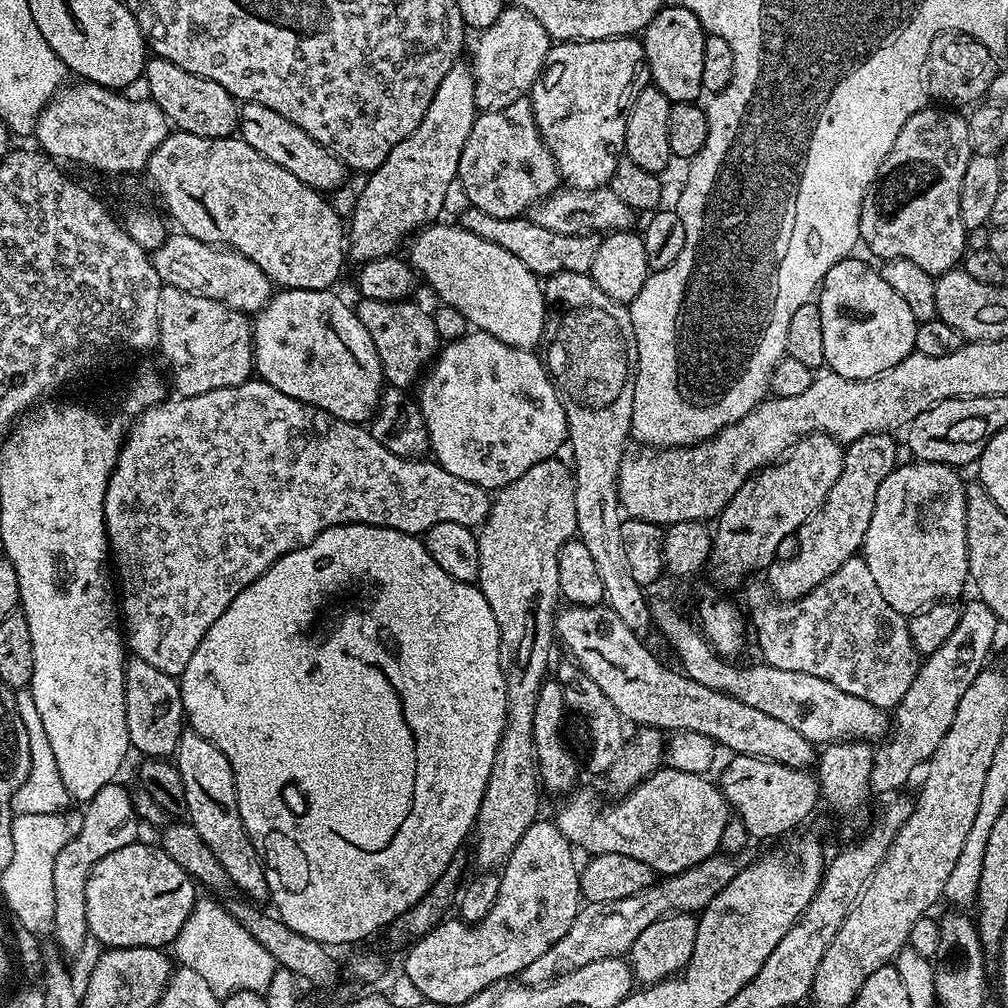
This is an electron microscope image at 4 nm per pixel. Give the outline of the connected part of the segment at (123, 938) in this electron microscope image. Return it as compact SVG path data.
M133 842L122 846L113 853L106 854L104 858L98 861L92 868L88 881L85 884L85 910L86 922L88 923L88 931L91 939L101 940L104 946L108 948L159 948L163 949L164 944L171 945L175 941L176 935L182 930L182 926L186 922L186 918L192 913L192 908L198 899L196 893L197 885L194 883L192 876L189 875L188 870L182 867L174 858L168 856L163 847L156 846L151 848L148 844L140 844L140 842Z

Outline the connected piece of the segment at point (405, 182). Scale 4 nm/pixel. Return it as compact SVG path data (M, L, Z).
M463 63L455 64L450 74L442 78L442 86L438 86L438 94L434 94L434 102L430 102L430 110L426 110L414 134L398 142L398 146L390 150L382 166L371 169L367 173L368 181L365 182L364 189L361 190L360 197L352 208L352 228L350 224L346 232L346 252L351 259L353 256L354 259L360 260L359 262L367 262L393 255L397 251L396 247L404 239L407 241L417 230L441 219L446 189L449 188L450 182L458 179L456 171L458 162L462 158L462 146L466 146L466 138L478 115L476 100L473 98L472 81L472 75L465 65L463 68Z

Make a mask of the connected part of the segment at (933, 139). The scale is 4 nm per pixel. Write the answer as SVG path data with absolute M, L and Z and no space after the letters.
M932 106L936 108L921 107L919 112L915 112L910 118L906 118L906 126L902 126L902 130L898 130L898 138L894 138L894 146L890 150L890 154L886 154L886 158L880 167L879 179L868 189L868 193L864 196L864 205L860 211L860 239L863 247L868 247L876 256L881 256L881 261L889 260L909 260L914 262L914 266L922 266L922 270L939 274L941 272L953 271L961 263L962 257L966 251L966 230L962 226L962 218L958 210L958 198L962 188L962 178L966 175L966 166L970 162L973 150L970 146L970 138L968 137L968 121L962 115L955 116L952 112L943 112L943 107Z

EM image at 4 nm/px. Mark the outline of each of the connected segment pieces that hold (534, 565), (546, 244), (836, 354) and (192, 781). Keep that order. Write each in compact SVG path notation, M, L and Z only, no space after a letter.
M551 458L540 461L534 466L530 466L521 477L510 481L503 488L495 493L494 499L491 501L491 508L484 523L478 528L478 566L480 567L480 575L478 577L478 591L484 595L486 607L492 612L492 623L498 626L500 631L500 670L506 678L506 702L508 703L508 716L502 721L502 735L500 745L495 752L495 759L492 761L492 773L486 785L486 794L489 799L496 798L497 803L509 803L515 796L515 789L508 787L510 776L514 775L514 780L518 786L527 783L529 779L530 766L535 765L535 747L534 742L534 708L538 706L538 694L540 693L540 685L544 683L548 672L548 659L552 656L552 640L554 642L554 625L558 615L558 607L556 608L556 600L561 599L560 583L558 582L558 558L560 557L560 547L566 541L573 539L577 535L576 516L575 516L575 490L573 473L568 470L567 466L560 461L560 458Z
M469 206L465 212L459 213L459 227L470 234L478 234L478 238L486 238L486 242L494 242L494 246L502 246L502 250L510 250L526 270L530 270L538 278L547 278L559 272L591 273L594 254L598 243L595 235L567 236L554 230L546 230L535 219L528 220L524 216L514 218L494 218L494 214L486 214L486 210L478 210Z
M857 258L840 260L826 274L818 289L818 303L822 314L822 346L824 362L831 371L847 380L865 380L881 376L890 366L898 366L914 350L914 334L918 321L910 314L910 306L890 287L879 271Z
M186 730L180 736L180 746L174 753L174 763L182 774L182 786L186 786L186 816L201 842L221 864L227 883L232 883L252 900L269 899L268 879L264 877L264 863L256 852L252 839L246 834L242 814L238 814L238 798L234 774L230 762L218 746L194 730Z

